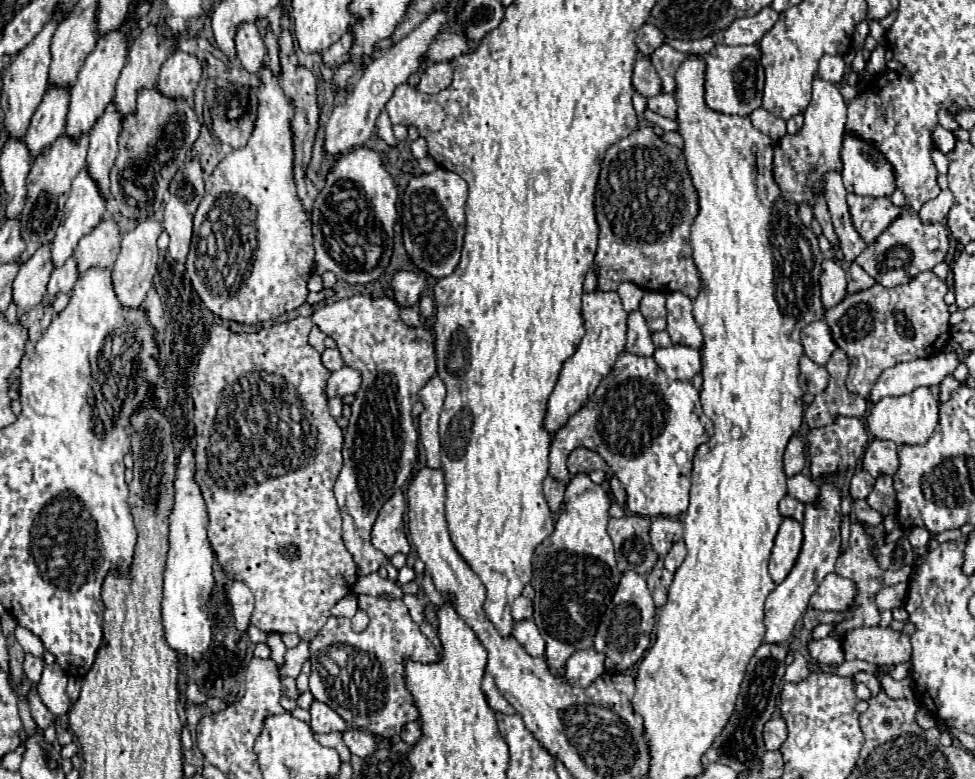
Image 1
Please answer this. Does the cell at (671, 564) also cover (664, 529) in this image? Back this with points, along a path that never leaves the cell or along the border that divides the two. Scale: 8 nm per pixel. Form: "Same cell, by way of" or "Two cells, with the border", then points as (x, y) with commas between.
Two cells, with the border (661, 562), (664, 559), (664, 556), (672, 549), (672, 546), (676, 542), (683, 540)

